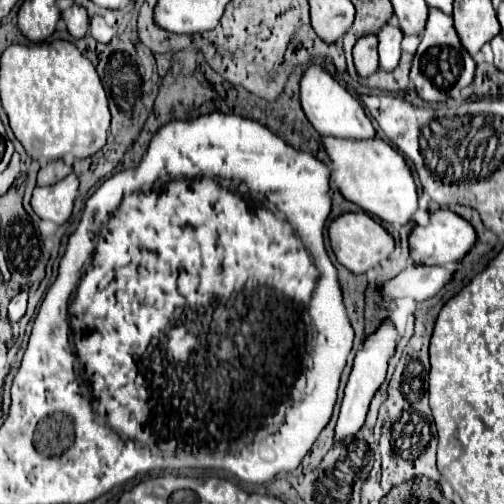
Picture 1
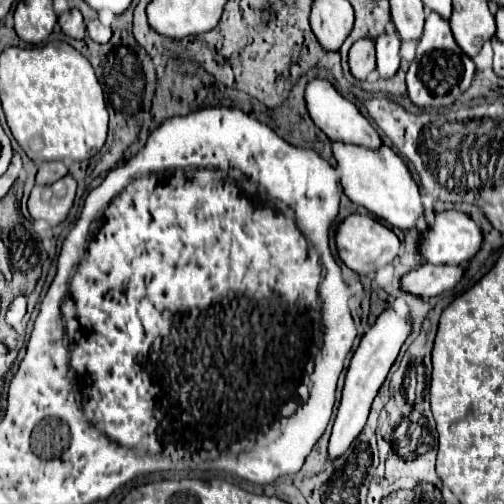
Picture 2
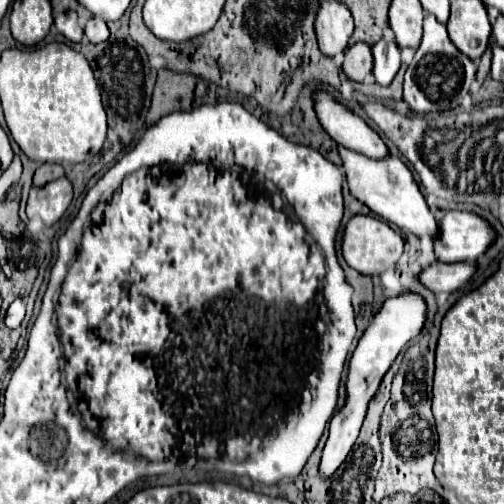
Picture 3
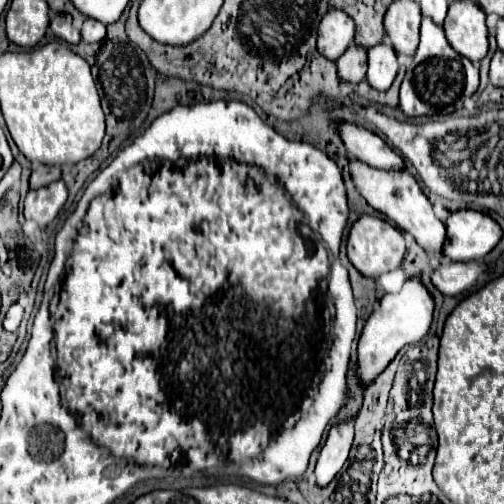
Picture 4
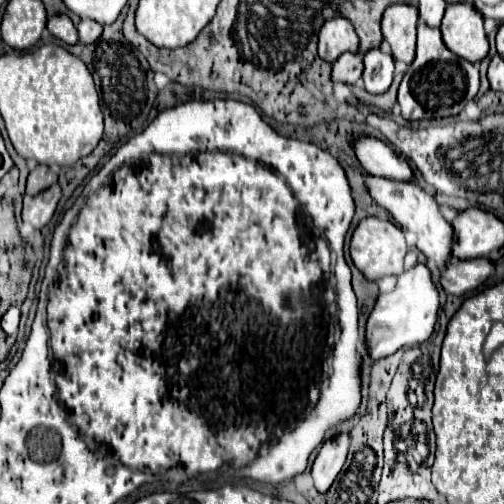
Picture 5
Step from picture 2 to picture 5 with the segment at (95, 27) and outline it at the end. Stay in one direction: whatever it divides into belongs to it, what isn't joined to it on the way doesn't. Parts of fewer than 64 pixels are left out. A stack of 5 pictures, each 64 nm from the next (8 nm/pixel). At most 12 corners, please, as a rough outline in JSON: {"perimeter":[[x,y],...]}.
{"perimeter":[[80,20],[80,42],[90,44],[102,34],[94,20]]}

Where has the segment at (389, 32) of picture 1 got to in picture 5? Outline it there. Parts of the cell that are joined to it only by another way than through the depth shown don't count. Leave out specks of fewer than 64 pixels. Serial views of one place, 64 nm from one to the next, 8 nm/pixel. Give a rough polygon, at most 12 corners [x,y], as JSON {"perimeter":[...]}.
{"perimeter":[[376,48],[364,54],[366,92],[384,94],[392,84],[394,60]]}

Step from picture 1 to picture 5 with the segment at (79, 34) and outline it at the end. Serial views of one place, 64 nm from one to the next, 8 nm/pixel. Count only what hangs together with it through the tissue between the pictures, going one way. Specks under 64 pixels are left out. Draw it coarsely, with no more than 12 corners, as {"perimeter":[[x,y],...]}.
{"perimeter":[[66,14],[48,18],[50,34],[66,44],[78,42],[78,32]]}

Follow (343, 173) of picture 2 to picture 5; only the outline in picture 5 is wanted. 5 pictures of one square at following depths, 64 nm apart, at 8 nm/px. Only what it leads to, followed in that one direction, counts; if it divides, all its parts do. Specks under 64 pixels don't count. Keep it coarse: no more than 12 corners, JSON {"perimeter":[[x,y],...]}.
{"perimeter":[[366,176],[372,198],[442,272],[452,224],[418,184]]}

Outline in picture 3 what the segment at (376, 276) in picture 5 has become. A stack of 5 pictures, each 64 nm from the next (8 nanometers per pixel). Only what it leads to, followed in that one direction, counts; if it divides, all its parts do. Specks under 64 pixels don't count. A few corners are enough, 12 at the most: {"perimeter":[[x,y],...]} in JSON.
{"perimeter":[[354,216],[342,254],[364,276],[396,266],[404,240],[388,222]]}

